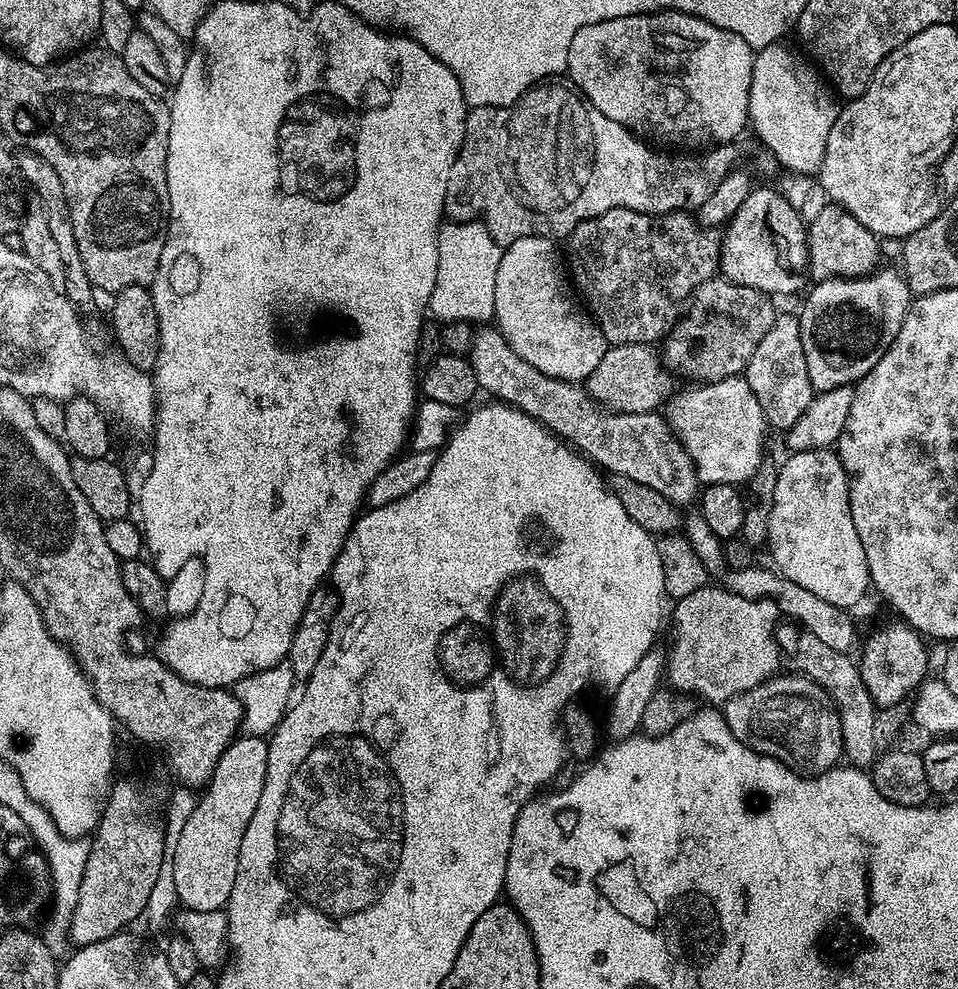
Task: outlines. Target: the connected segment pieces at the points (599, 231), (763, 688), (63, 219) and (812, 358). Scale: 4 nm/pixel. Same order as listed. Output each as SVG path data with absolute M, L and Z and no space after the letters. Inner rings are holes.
M615 208L578 225L566 238L566 268L583 303L602 330L605 341L609 345L652 346L656 339L657 343L667 336L680 319L682 309L689 303L696 287L713 279L721 271L721 237L715 235L717 233L713 229L701 225L699 219L687 211L652 216L649 212Z
M777 674L765 684L724 701L722 711L730 730L755 752L772 756L801 774L819 774L837 767L844 756L838 712L833 709L828 712L828 720L820 720L820 716L812 716L816 704L812 704L808 696L800 696L800 720L796 720L796 696L788 696L788 692L796 692L796 674L784 675ZM780 708L792 712L792 720L788 720L788 716L784 716L784 720L772 720L772 712L780 712Z
M27 150L21 151L16 156L16 166L19 179L24 179L33 188L35 199L40 201L40 207L46 214L46 223L50 226L50 235L54 238L58 251L62 254L64 267L63 293L66 299L75 306L81 317L89 318L96 312L96 296L90 278L82 266L82 254L78 254L78 242L74 242L74 226L70 222L70 210L66 202L66 194L62 190L62 182L58 174L44 158Z
M881 267L866 276L834 276L811 285L812 293L804 300L804 309L798 312L802 346L806 354L806 370L810 370L810 382L816 392L834 390L843 384L855 385L882 358L889 344L898 338L902 322L907 318L914 294L910 290L903 271Z

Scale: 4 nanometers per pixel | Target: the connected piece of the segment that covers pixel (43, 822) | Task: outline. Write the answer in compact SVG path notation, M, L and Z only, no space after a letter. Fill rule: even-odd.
M8 774L4 780L4 796L2 802L10 806L22 818L22 822L29 830L35 847L44 854L44 861L48 864L48 872L52 876L52 898L48 921L44 924L42 935L44 944L50 954L57 958L64 958L70 952L70 922L74 914L74 906L78 904L78 886L82 886L82 870L86 870L89 841L84 838L73 838L61 834L50 817L48 811L35 804L28 798L22 782L14 774Z

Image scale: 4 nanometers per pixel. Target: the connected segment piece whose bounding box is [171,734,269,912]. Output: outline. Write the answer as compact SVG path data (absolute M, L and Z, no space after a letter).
M239 735L223 752L182 833L172 844L175 892L183 907L208 912L227 905L237 877L242 837L265 789L268 762L268 740L261 736Z

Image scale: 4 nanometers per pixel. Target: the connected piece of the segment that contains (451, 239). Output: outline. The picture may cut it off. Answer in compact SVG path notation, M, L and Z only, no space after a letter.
M479 219L441 223L438 234L438 278L430 294L428 312L436 315L440 322L491 321L496 315L494 278L498 274L501 251L500 243Z

